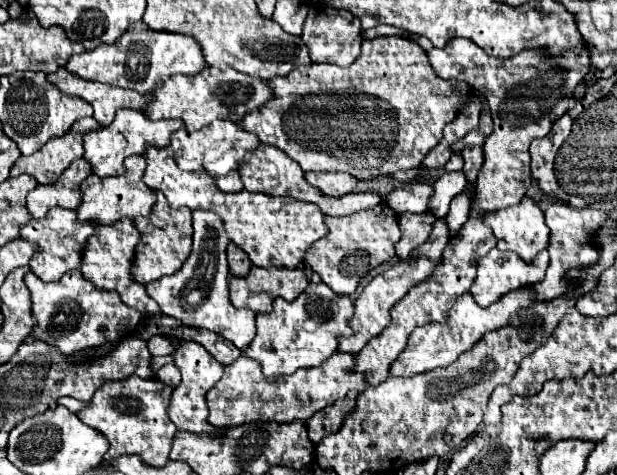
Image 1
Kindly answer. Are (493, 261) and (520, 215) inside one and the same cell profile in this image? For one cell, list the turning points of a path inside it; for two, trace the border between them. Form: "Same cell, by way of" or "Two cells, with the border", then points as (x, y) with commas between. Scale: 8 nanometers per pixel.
Two cells, with the border (497, 248), (504, 252), (516, 253), (527, 263), (531, 263), (540, 252), (547, 250)

